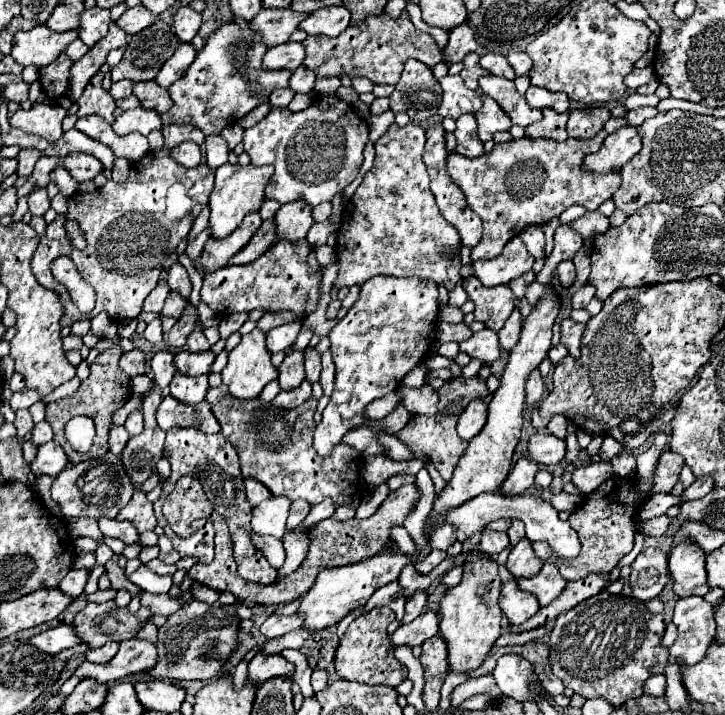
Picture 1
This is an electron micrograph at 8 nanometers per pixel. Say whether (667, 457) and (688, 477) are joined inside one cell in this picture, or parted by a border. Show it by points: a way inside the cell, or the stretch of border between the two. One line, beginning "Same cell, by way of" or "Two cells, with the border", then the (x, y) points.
Two cells, with the border (671, 493), (672, 488), (676, 485), (680, 472), (682, 471), (682, 468), (685, 465)

